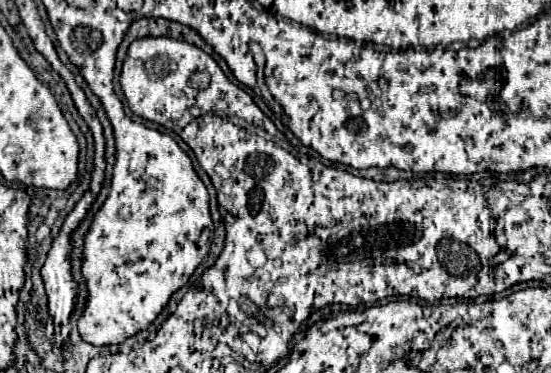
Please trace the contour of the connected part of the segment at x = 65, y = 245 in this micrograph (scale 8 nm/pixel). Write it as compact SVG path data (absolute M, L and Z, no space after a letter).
M77 203L73 207L73 211L63 219L63 225L59 229L59 235L53 239L53 245L47 253L47 259L41 267L41 279L45 285L45 293L47 293L47 307L49 307L49 317L53 319L53 323L63 323L69 321L69 315L75 307L75 297L77 297L77 283L71 277L71 263L69 263L69 251L71 251L71 231L79 225L79 221L85 217L87 209L91 205L89 203Z

